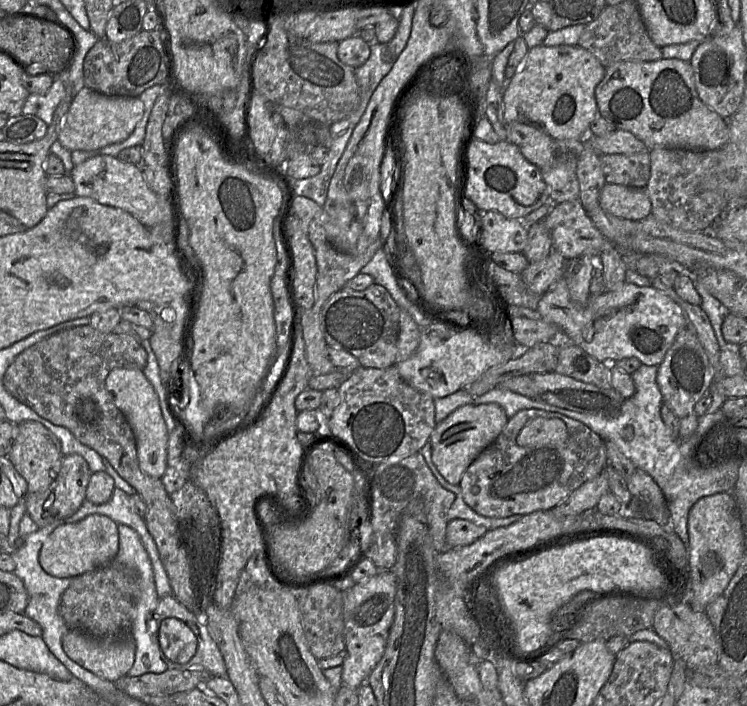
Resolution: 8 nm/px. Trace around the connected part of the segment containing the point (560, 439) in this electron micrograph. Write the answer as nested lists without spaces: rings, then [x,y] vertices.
[[[536,418],[527,423],[516,437],[521,447],[546,446],[547,444],[564,444],[568,432],[563,421],[556,418]]]

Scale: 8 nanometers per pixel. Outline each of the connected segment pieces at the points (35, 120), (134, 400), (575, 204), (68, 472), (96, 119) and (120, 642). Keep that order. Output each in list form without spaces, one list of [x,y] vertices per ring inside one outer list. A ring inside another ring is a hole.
[[[21,114],[10,118],[1,130],[5,141],[12,144],[27,144],[42,139],[48,127],[42,119],[35,115]]]
[[[128,368],[113,369],[105,383],[115,405],[123,413],[133,431],[140,469],[153,478],[161,479],[168,467],[169,433],[162,416],[158,395],[152,384],[142,370]]]
[[[580,199],[557,204],[544,218],[553,249],[566,259],[600,255],[615,246],[594,225]]]
[[[78,454],[66,455],[62,459],[60,470],[54,481],[45,491],[27,493],[25,496],[26,513],[38,525],[45,527],[54,521],[75,514],[86,499],[86,489],[92,471],[86,460]]]
[[[84,87],[74,98],[58,136],[66,149],[97,150],[126,140],[142,119],[144,103],[139,97],[108,96]]]
[[[69,630],[62,637],[62,647],[70,659],[111,682],[127,676],[136,652],[130,632],[119,638],[102,639],[80,630]]]

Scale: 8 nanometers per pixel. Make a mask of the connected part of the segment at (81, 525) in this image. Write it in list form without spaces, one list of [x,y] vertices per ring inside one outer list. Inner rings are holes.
[[[91,514],[84,519],[58,526],[45,540],[39,553],[43,570],[54,577],[67,578],[108,566],[120,547],[118,524],[101,514]]]

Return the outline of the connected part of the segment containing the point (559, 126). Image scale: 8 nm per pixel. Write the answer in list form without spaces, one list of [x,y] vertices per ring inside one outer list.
[[[538,45],[528,50],[526,65],[502,84],[504,119],[508,123],[523,123],[533,126],[554,140],[580,139],[598,114],[595,88],[605,75],[605,67],[588,50],[579,45]]]

